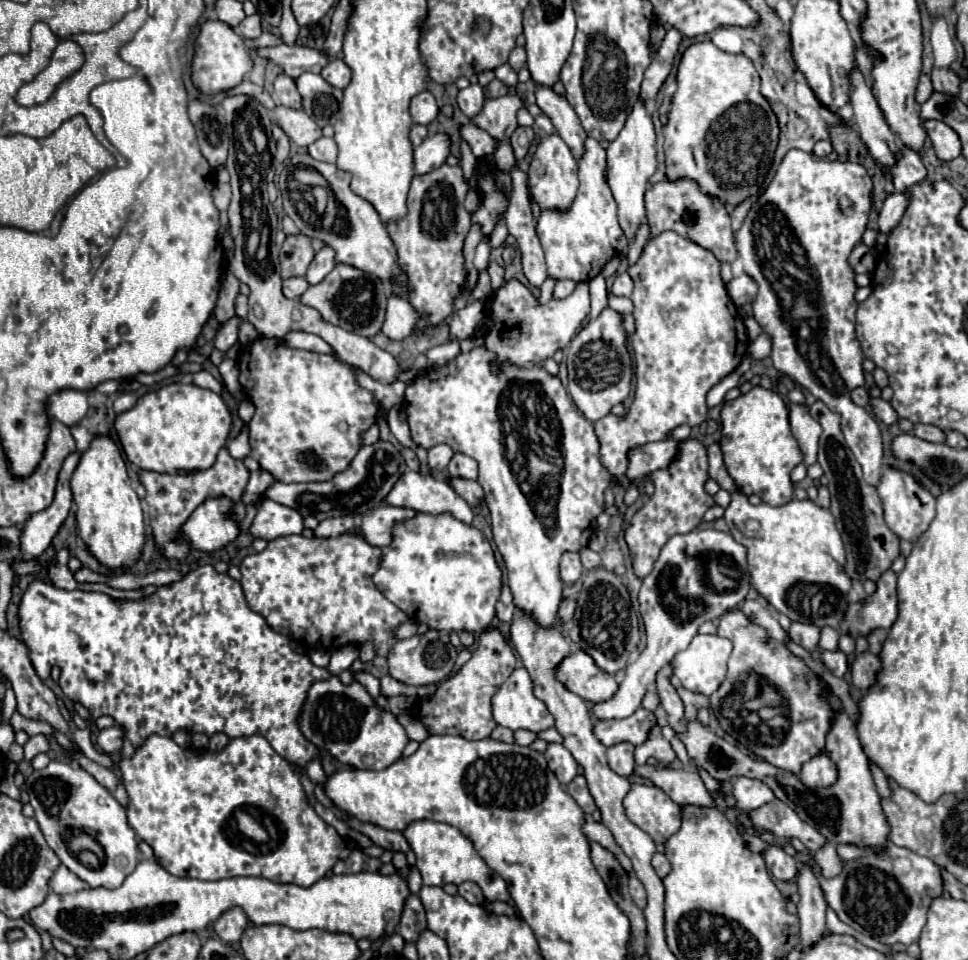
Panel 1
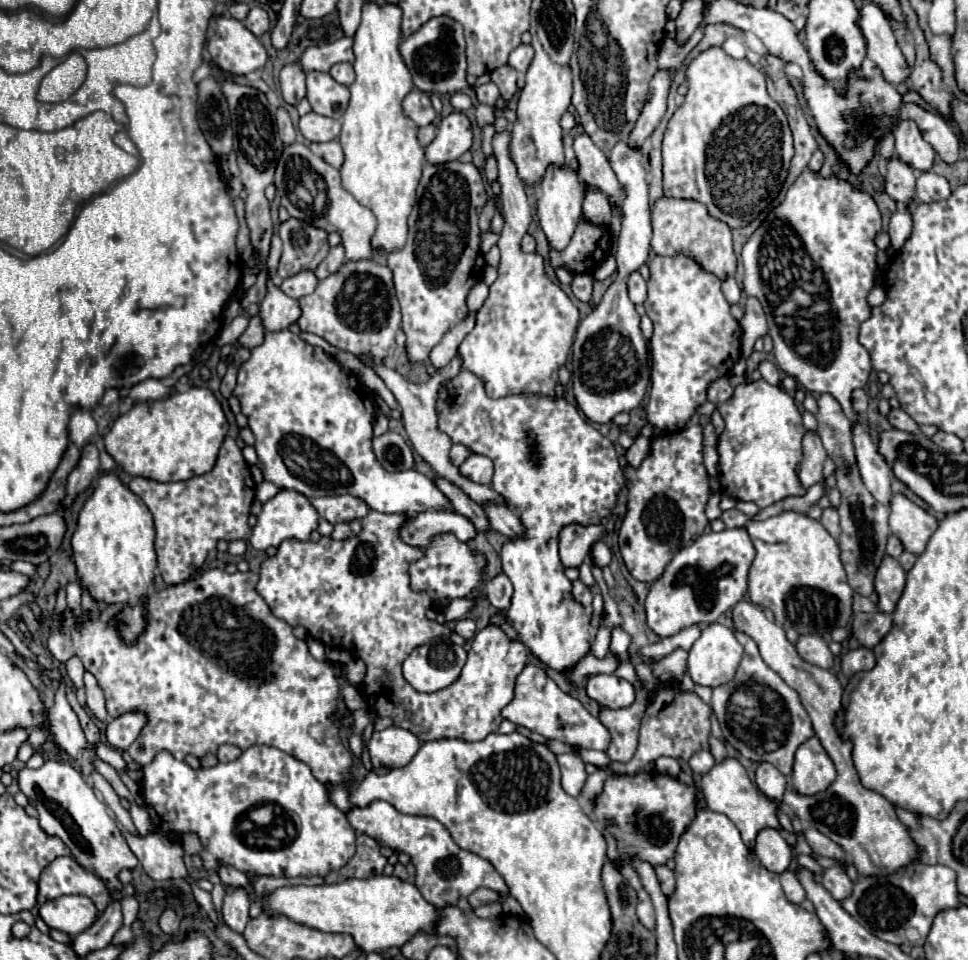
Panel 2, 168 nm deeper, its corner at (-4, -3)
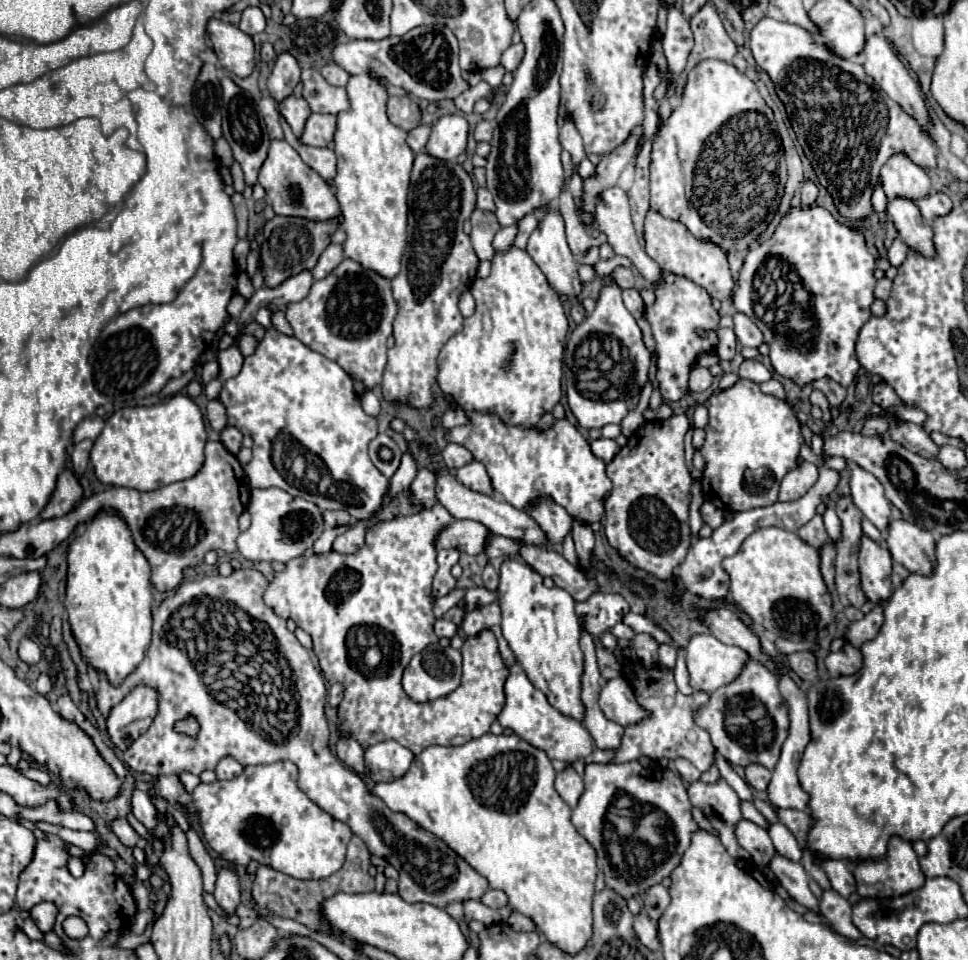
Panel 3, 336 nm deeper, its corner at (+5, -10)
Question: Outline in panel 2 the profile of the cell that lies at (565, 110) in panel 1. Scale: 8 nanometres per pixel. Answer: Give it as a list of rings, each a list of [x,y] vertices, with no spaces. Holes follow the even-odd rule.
[[[580,134],[578,138],[574,138],[574,152],[580,162],[580,170],[578,170],[580,180],[604,192],[608,196],[610,206],[616,206],[620,210],[626,194],[614,170],[610,168],[606,154],[590,140],[588,134]]]

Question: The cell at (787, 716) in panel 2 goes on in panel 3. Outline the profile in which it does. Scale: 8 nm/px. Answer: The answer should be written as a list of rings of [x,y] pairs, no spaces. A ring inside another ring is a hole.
[[[749,659],[733,683],[719,687],[709,695],[709,701],[697,709],[695,721],[711,735],[711,743],[731,765],[747,767],[757,763],[773,771],[787,739],[789,711],[779,695],[777,677]]]

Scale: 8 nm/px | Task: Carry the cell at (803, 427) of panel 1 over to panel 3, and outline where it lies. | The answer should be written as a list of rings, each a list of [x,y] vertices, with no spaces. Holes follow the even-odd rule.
[[[797,465],[793,471],[789,471],[783,481],[781,481],[781,491],[779,491],[779,501],[793,501],[803,497],[809,487],[817,479],[817,467],[815,465]]]

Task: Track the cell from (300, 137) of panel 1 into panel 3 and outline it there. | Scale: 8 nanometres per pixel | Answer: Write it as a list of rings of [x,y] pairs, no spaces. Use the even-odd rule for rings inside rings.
[[[309,115],[301,141],[313,147],[327,147],[333,141],[335,133],[335,115]]]

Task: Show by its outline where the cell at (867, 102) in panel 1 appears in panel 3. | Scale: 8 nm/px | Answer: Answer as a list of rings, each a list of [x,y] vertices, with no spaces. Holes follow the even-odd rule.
[[[903,197],[889,199],[887,213],[895,223],[901,239],[907,243],[907,247],[919,249],[923,255],[933,255],[931,227],[919,215],[919,209],[911,199],[903,199]]]

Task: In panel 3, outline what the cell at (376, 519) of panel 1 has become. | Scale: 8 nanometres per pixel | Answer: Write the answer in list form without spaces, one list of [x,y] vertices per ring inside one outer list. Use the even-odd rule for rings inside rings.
[[[457,519],[449,523],[443,531],[439,531],[435,545],[439,549],[457,549],[465,551],[467,555],[477,555],[483,551],[489,531],[485,525],[471,521],[471,519]]]

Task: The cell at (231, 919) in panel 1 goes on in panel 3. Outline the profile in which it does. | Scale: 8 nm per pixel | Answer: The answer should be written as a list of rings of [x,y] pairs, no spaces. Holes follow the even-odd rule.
[[[221,869],[217,873],[217,883],[215,883],[213,895],[215,895],[217,905],[223,909],[225,917],[235,915],[235,909],[241,903],[241,899],[239,899],[239,881],[231,869]]]

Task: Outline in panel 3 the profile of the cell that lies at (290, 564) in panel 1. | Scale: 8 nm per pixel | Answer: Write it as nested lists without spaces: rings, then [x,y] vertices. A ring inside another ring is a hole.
[[[435,503],[429,509],[421,509],[409,517],[395,517],[391,521],[379,521],[367,529],[365,545],[353,555],[341,555],[337,551],[329,551],[323,555],[301,555],[291,559],[283,571],[275,573],[273,581],[269,581],[263,601],[271,607],[279,617],[293,619],[297,627],[313,639],[313,651],[319,659],[321,671],[329,683],[343,683],[345,697],[339,705],[339,715],[343,721],[343,731],[355,737],[363,749],[393,739],[399,745],[407,747],[411,753],[419,755],[423,749],[431,745],[463,745],[471,739],[477,739],[489,733],[489,727],[501,713],[505,705],[505,679],[509,675],[507,665],[503,663],[498,651],[498,643],[492,631],[483,630],[479,635],[468,637],[461,648],[462,677],[461,685],[445,697],[427,703],[415,703],[407,697],[401,687],[401,675],[413,655],[423,651],[435,639],[435,617],[433,617],[433,595],[431,581],[437,571],[437,549],[435,537],[437,533],[449,525],[453,517],[449,511]],[[355,627],[369,627],[377,631],[373,645],[369,645],[359,657],[349,653],[347,635]]]

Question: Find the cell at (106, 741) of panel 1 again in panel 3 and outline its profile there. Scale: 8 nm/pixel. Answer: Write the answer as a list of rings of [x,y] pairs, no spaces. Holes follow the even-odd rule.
[[[135,687],[117,703],[107,719],[107,735],[115,749],[125,751],[147,731],[157,713],[157,693],[149,687]]]

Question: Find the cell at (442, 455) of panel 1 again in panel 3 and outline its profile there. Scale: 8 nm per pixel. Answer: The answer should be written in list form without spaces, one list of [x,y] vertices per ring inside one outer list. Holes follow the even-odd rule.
[[[449,443],[449,445],[441,451],[441,455],[443,455],[443,461],[445,461],[445,465],[447,465],[449,469],[459,469],[459,467],[463,467],[465,463],[473,461],[473,455],[471,455],[465,447],[455,445],[455,443]]]

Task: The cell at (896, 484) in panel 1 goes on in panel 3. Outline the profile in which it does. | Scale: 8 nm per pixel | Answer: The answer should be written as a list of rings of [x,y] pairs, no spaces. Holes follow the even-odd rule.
[[[905,519],[891,521],[887,527],[887,547],[893,561],[907,567],[911,573],[929,575],[935,563],[935,539],[929,531]]]

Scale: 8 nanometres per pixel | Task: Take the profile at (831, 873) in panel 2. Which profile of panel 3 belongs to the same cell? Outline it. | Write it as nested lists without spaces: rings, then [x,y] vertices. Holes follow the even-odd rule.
[[[833,889],[823,891],[819,907],[821,907],[823,917],[831,921],[833,929],[839,935],[843,935],[847,939],[859,939],[861,937],[861,933],[851,923],[851,903],[845,897],[841,897],[837,891],[833,891]]]

